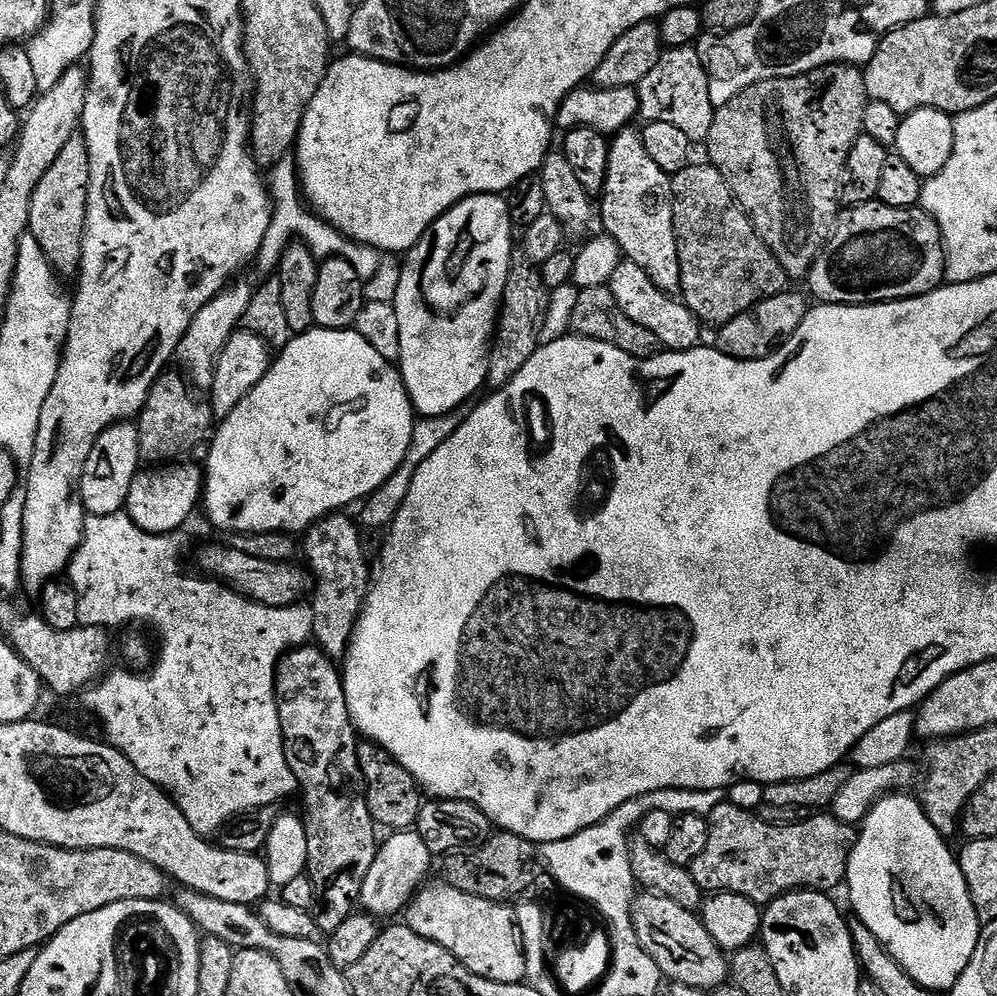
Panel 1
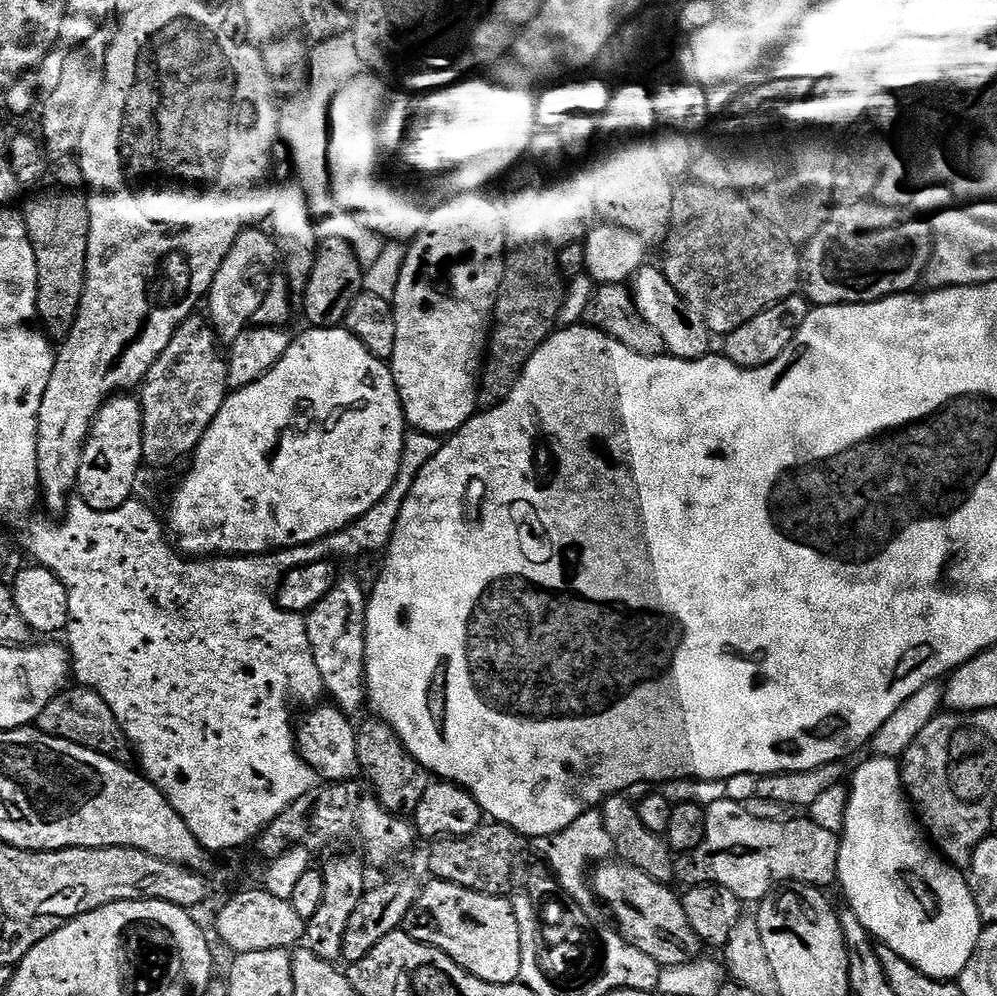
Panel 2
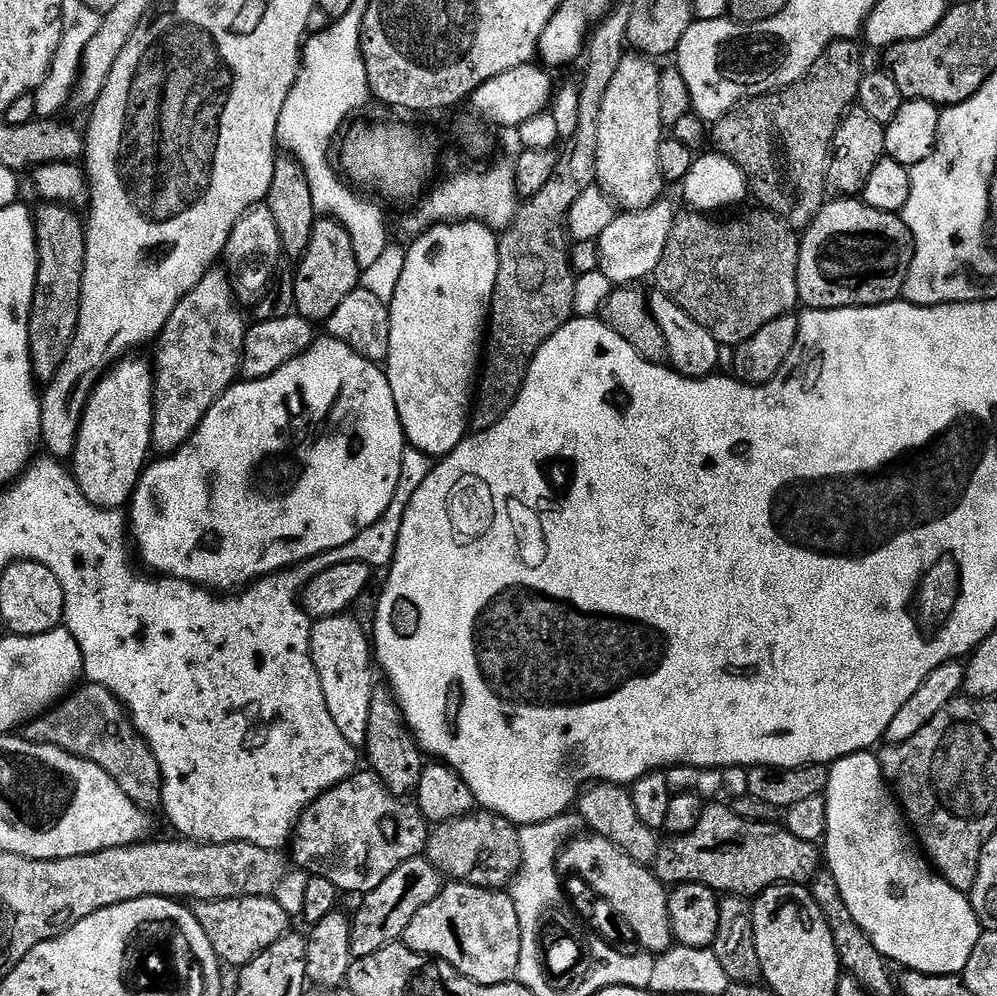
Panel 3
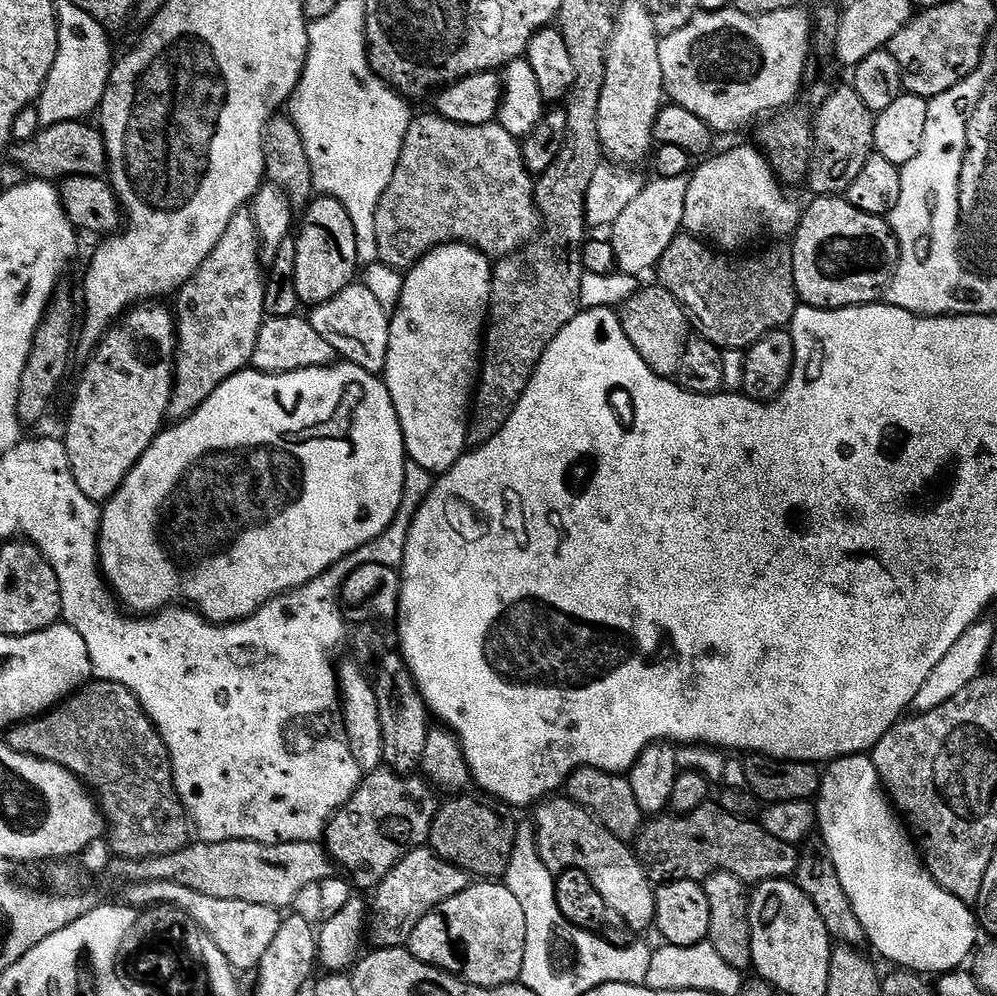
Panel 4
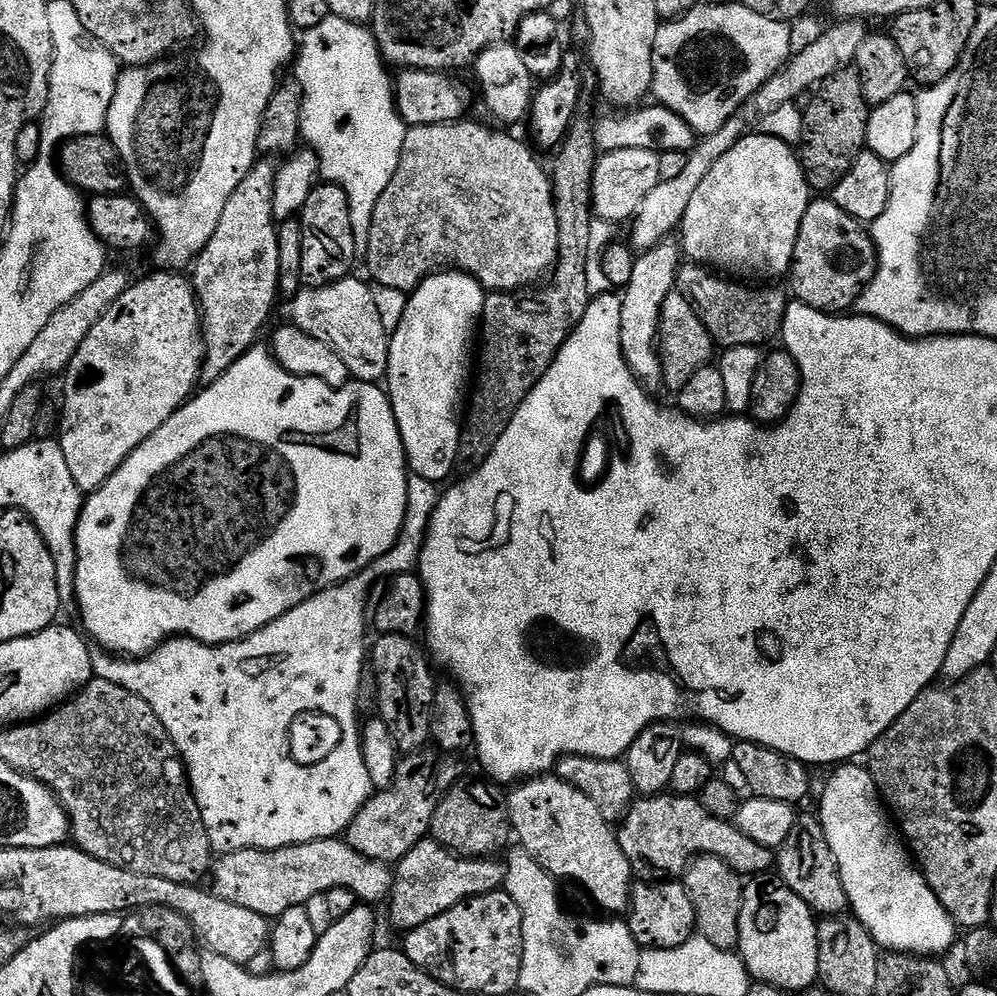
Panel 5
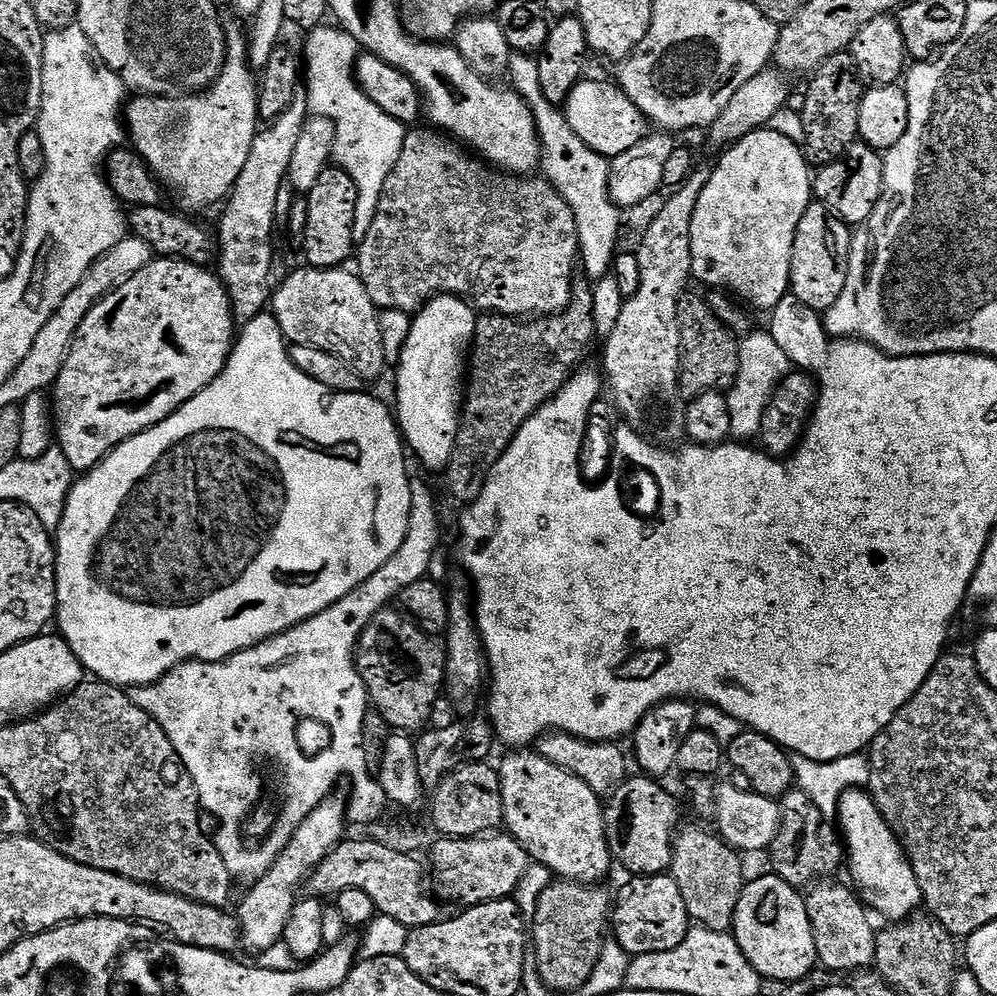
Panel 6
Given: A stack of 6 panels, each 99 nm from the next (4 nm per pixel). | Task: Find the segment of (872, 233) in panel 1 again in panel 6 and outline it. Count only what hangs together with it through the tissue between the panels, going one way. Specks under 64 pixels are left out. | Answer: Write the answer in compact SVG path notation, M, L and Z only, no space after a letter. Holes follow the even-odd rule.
M813 202L806 214L802 214L802 222L798 222L798 234L794 238L791 295L821 314L834 306L834 302L838 302L838 294L842 294L846 286L852 238L849 225L835 216L826 205Z

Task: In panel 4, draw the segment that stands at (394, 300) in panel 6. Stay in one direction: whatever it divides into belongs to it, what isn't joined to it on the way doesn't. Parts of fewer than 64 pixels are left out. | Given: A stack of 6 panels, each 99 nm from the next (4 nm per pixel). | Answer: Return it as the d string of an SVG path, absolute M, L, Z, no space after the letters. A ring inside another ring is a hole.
M429 114L417 115L406 130L406 142L402 142L402 154L398 154L398 166L394 166L394 178L390 178L390 186L382 194L378 202L378 210L374 210L374 234L378 234L379 263L388 264L391 268L407 270L415 266L423 256L439 247L440 244L468 244L478 249L483 256L503 258L513 256L536 239L541 231L540 212L536 209L536 185L534 176L528 172L526 162L522 158L521 141L511 136L499 122L483 124L482 126L466 126L458 122L450 122L446 118Z

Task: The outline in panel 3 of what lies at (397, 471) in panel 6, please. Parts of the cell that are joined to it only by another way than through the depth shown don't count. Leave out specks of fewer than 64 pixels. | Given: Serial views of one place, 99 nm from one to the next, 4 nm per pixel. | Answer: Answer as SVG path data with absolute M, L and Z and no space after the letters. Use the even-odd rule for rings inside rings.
M317 339L307 350L286 362L274 374L261 380L244 380L233 384L222 394L222 398L218 398L218 402L214 402L206 418L202 418L191 440L185 442L176 452L153 459L145 467L130 501L130 536L134 541L135 551L136 548L140 551L141 562L146 567L153 568L148 570L160 576L172 576L175 580L188 580L220 594L228 594L233 590L243 589L261 576L270 576L273 572L292 568L324 552L354 542L354 538L358 538L362 530L374 526L374 522L378 522L378 518L386 514L386 506L390 506L394 499L394 490L398 490L402 474L402 454L406 447L404 427L398 418L398 406L394 402L394 390L390 390L387 371L379 363L359 356L353 348L346 346L346 342L323 339Z

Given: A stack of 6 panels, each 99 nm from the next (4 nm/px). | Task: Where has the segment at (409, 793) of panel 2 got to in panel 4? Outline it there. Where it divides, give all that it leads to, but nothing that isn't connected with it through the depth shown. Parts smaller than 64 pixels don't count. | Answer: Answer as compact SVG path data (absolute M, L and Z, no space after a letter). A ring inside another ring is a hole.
M385 651L380 668L374 674L374 687L378 698L378 710L382 718L382 754L384 764L393 772L412 774L422 762L422 749L430 727L430 713L424 707L424 699L408 669L408 663L399 651Z

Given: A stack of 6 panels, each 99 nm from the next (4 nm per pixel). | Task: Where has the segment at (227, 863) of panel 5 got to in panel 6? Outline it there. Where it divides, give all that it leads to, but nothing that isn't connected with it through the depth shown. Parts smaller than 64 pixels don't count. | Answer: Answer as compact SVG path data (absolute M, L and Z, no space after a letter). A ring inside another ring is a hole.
M345 838L312 871L306 888L316 898L332 898L342 890L366 890L366 894L374 898L379 915L394 918L409 930L430 926L442 919L442 904L430 891L425 865L423 868L416 859L415 855L390 850L390 846L382 846L373 840Z

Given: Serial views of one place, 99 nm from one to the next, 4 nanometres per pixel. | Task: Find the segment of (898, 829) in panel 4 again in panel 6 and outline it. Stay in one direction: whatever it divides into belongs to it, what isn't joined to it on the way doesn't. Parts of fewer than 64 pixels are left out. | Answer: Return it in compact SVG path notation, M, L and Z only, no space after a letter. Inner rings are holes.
M853 790L841 798L838 828L846 849L846 868L852 871L851 883L860 899L877 917L885 916L885 921L907 920L922 904L918 878L900 839L890 830L867 791Z

